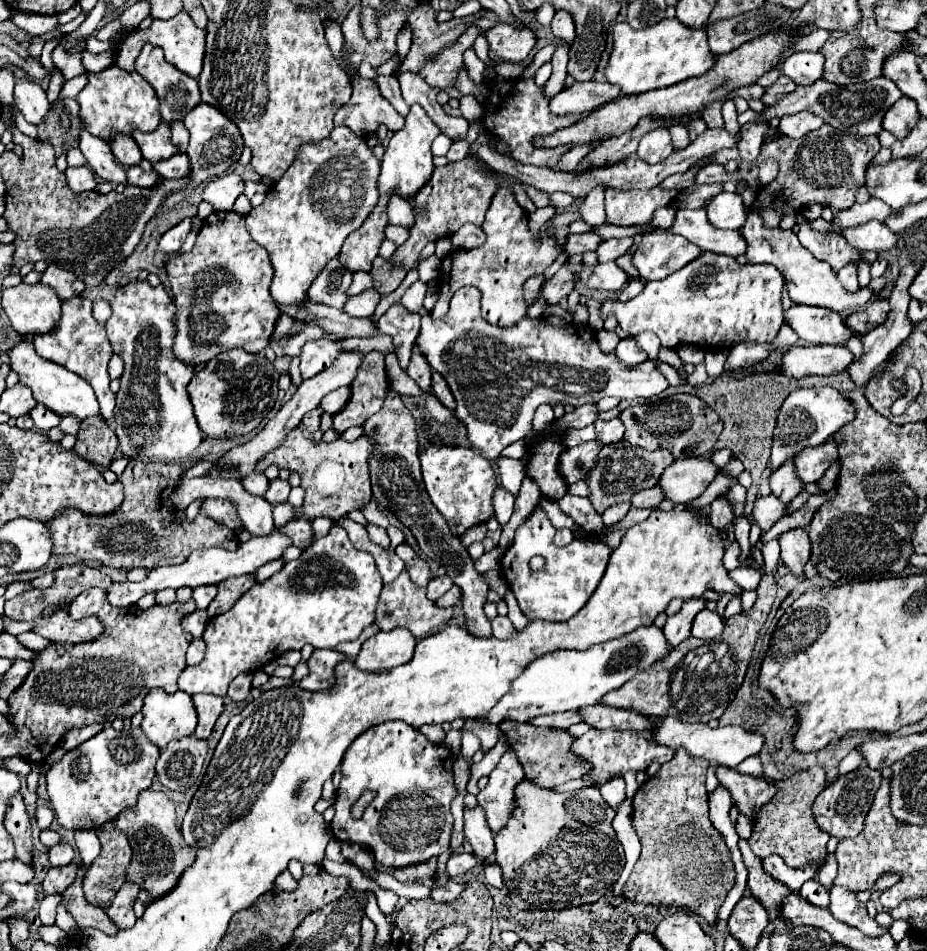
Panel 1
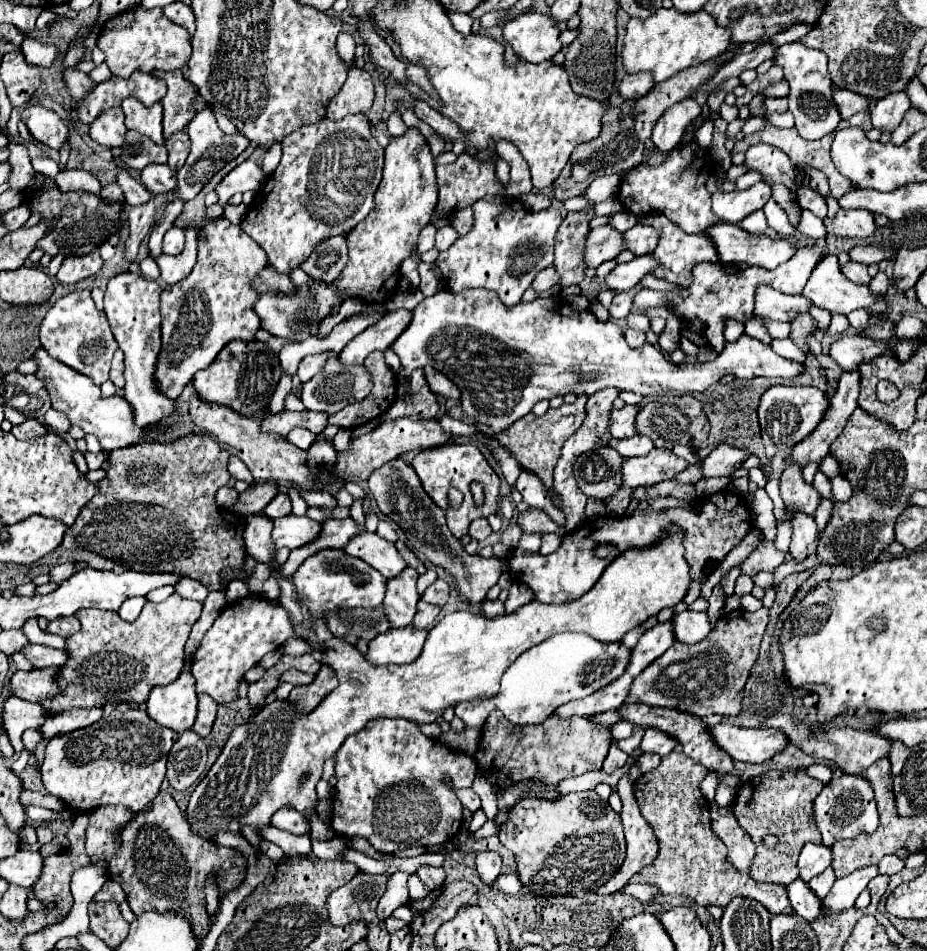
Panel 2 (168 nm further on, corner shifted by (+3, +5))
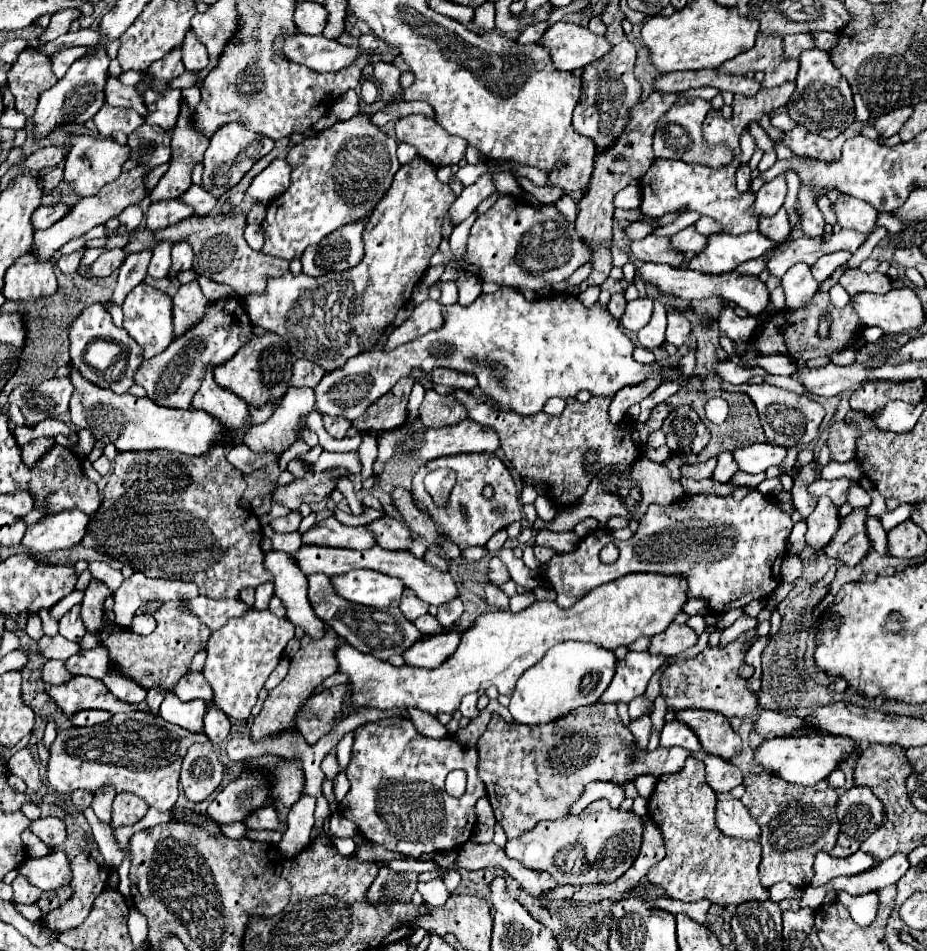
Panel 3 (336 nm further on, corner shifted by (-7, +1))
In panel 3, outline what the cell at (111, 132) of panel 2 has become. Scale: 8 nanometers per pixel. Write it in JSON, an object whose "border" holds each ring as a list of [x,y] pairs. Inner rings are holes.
{"border":[[[102,105],[102,109],[94,115],[94,125],[102,137],[112,137],[118,131],[130,135],[142,123],[144,119],[138,113],[134,113],[134,109],[122,109],[112,105]]]}

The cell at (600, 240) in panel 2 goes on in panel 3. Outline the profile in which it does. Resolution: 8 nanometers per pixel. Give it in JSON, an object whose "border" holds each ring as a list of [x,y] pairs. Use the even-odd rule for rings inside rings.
{"border":[[[654,235],[630,241],[630,255],[634,255],[636,261],[668,263],[672,267],[680,267],[684,261],[682,255],[670,247],[668,237],[654,237]]]}

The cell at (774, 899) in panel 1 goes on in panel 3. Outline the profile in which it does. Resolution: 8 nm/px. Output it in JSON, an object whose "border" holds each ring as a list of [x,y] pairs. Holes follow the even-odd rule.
{"border":[[[730,793],[718,795],[716,825],[724,835],[732,839],[740,839],[740,841],[760,839],[760,825],[750,817],[742,801],[734,799]]]}

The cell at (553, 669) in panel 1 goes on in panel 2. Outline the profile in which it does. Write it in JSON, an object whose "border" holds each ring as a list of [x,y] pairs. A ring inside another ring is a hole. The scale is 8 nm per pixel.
{"border":[[[558,633],[524,651],[502,675],[500,693],[492,699],[462,701],[454,707],[468,727],[482,727],[492,709],[500,709],[514,725],[536,725],[546,721],[560,705],[592,695],[620,677],[628,665],[630,649],[622,643],[600,643],[586,633]]]}

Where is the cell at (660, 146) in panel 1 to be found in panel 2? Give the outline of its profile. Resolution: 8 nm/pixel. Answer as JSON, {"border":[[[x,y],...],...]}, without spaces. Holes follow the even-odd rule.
{"border":[[[692,99],[680,101],[672,105],[668,111],[662,113],[660,121],[654,125],[652,141],[660,151],[672,151],[676,145],[680,145],[686,127],[692,123],[694,117],[700,115],[700,105]]]}

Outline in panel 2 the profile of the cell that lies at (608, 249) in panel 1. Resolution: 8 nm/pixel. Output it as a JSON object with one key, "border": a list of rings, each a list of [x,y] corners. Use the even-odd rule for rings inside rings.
{"border":[[[634,225],[630,231],[624,233],[626,237],[626,245],[628,249],[640,257],[640,255],[648,255],[656,249],[658,245],[658,239],[660,239],[660,233],[654,229],[654,227],[646,227],[646,225]]]}

